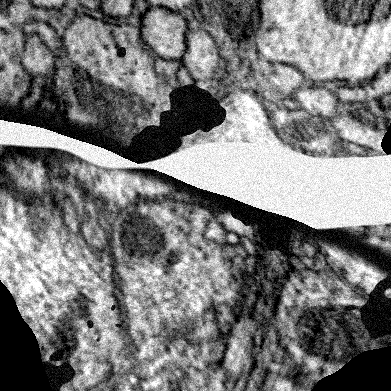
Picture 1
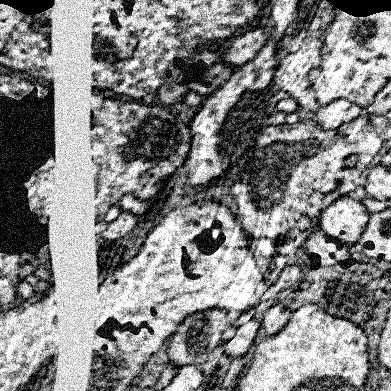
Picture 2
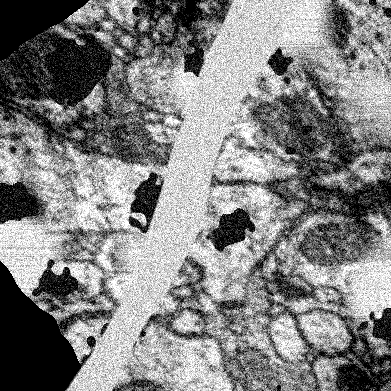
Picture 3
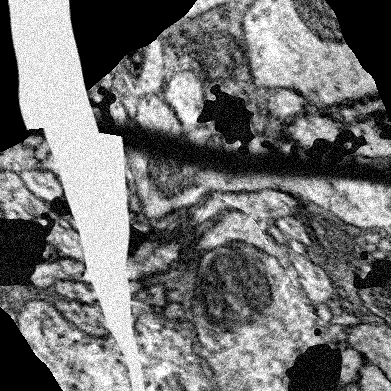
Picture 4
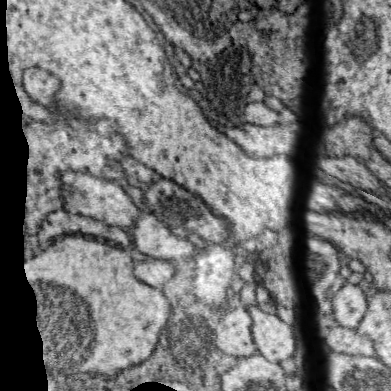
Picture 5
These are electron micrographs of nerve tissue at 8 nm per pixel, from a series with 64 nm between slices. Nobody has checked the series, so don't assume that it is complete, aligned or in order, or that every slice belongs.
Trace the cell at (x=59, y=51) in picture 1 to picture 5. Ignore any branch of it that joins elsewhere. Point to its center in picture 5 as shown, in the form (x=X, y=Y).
(x=344, y=341)

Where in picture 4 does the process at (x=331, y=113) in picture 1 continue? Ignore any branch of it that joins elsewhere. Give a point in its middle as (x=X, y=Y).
(x=321, y=133)

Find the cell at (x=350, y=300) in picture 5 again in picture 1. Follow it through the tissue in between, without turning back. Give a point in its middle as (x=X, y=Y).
(x=34, y=56)

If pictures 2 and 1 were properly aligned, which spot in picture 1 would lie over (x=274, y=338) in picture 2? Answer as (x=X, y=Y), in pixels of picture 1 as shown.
(x=304, y=67)

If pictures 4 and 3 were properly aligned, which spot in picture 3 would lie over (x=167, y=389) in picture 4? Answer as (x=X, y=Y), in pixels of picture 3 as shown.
(x=339, y=28)

